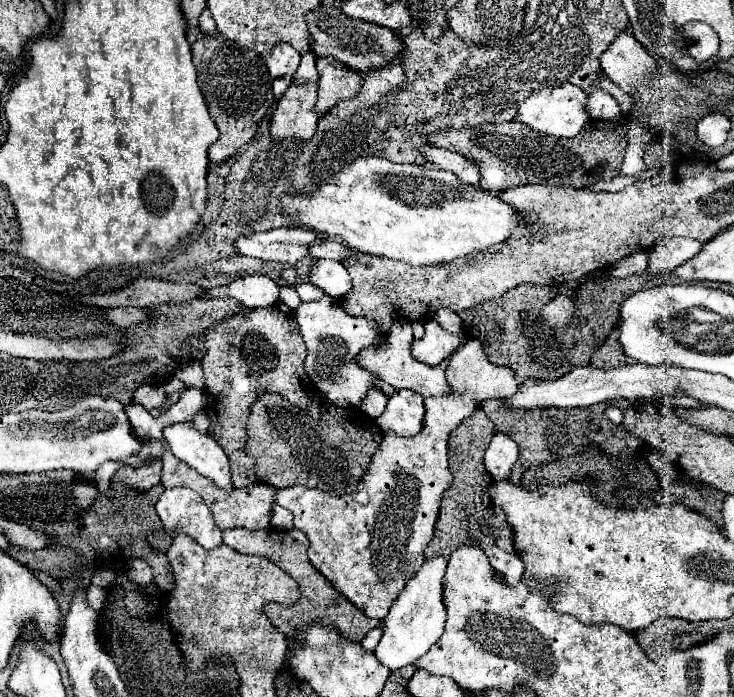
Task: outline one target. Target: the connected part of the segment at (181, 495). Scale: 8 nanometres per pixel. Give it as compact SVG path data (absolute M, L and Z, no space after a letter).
M166 488L156 502L156 512L166 530L188 534L204 548L214 548L222 542L222 530L216 528L208 506L190 488Z

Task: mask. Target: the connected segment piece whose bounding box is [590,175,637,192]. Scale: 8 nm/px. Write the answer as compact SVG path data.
M617 176L610 181L600 180L594 186L590 186L590 190L606 190L606 192L618 192L627 186L631 186L637 182L633 176Z

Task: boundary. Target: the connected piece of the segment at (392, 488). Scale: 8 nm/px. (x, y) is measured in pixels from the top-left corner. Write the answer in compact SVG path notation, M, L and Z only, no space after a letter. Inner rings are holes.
M468 340L448 362L446 380L454 390L448 396L426 398L426 418L424 430L410 438L400 438L392 432L384 434L384 440L370 462L368 472L358 482L358 488L348 496L330 496L326 492L318 492L306 486L290 486L278 490L276 502L282 508L288 508L294 514L294 526L302 530L308 540L308 556L310 562L332 582L336 590L340 590L356 608L360 608L366 616L382 620L396 596L402 592L410 576L418 572L424 564L424 550L434 536L434 524L438 520L440 498L452 484L452 472L448 470L448 436L450 432L474 412L488 398L508 398L518 390L516 374L510 366L492 364L486 360L482 352L480 340Z

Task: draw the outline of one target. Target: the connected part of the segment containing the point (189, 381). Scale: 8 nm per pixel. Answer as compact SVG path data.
M190 362L182 368L178 368L174 372L176 378L180 378L188 388L198 388L202 390L202 384L206 384L206 380L202 380L202 366L198 362Z

